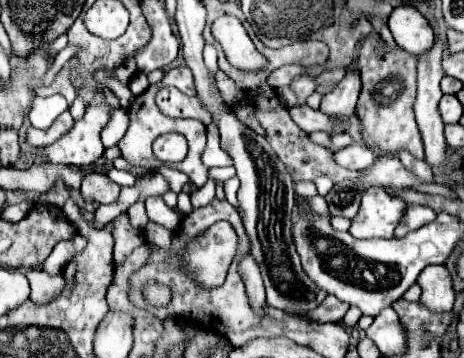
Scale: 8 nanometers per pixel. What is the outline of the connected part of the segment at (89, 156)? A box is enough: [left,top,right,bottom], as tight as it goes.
[34,93,116,165]

